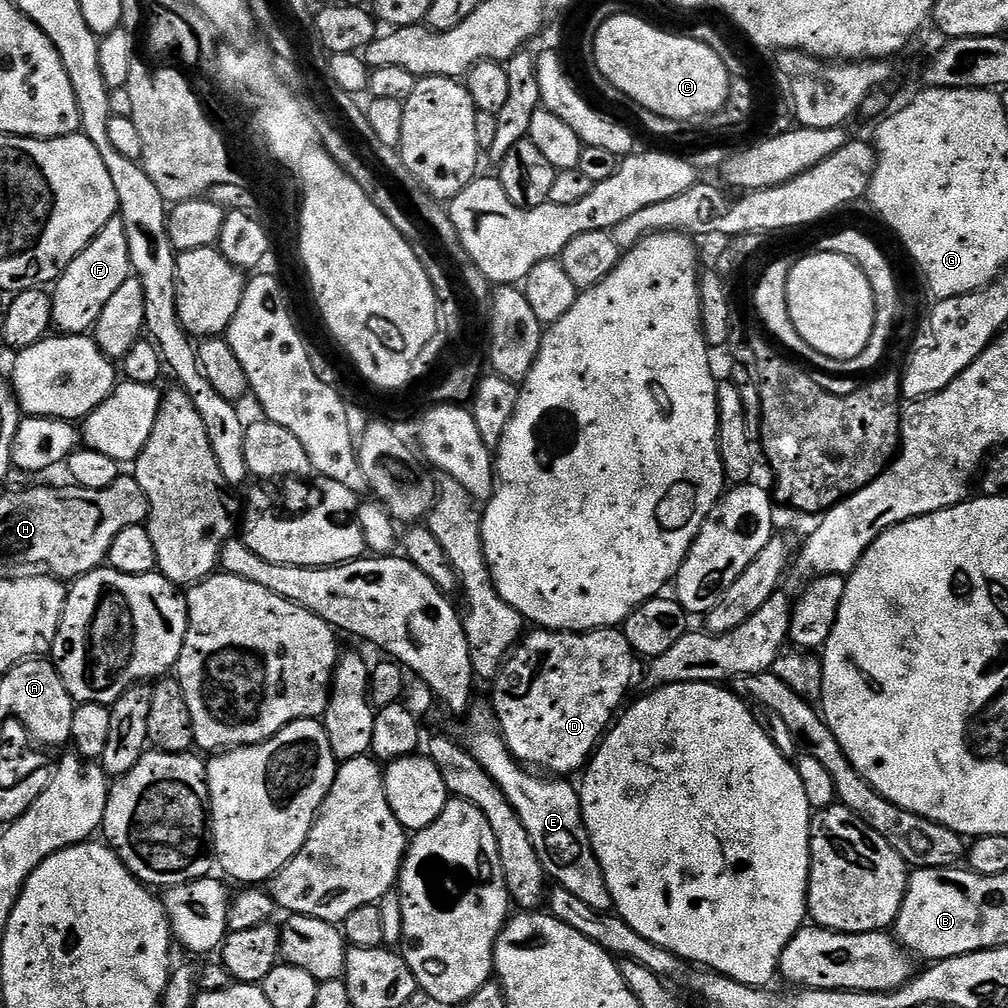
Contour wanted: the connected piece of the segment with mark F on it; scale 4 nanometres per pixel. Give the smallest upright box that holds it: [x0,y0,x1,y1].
[51,218,133,336]

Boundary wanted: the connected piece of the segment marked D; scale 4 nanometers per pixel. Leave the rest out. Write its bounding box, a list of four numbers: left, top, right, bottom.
[490,628,634,778]

